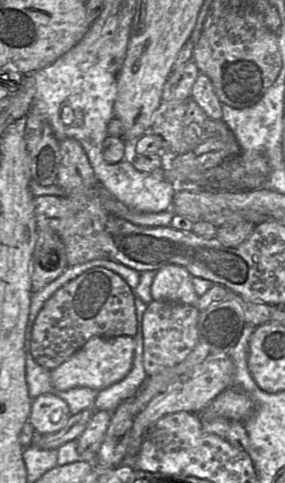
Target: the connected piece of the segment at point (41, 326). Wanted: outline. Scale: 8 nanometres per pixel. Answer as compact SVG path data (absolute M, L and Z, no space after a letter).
M95 267L60 287L43 305L32 327L30 352L42 367L52 370L94 336L134 337L137 320L134 294L115 272Z

